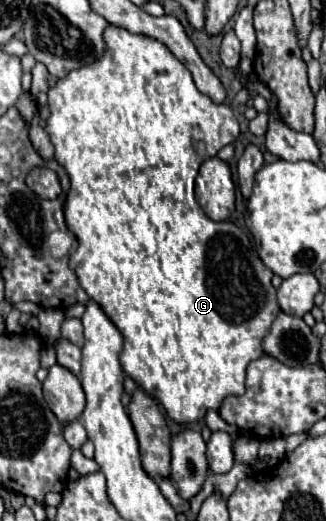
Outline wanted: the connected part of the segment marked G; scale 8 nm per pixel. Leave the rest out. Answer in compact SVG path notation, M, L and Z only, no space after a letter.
M109 25L103 31L105 39L105 51L103 57L91 65L79 67L69 71L63 79L57 79L53 87L47 91L47 105L49 105L49 117L47 117L47 135L55 147L55 159L61 167L65 167L71 189L65 199L65 225L69 231L77 237L77 251L71 255L69 266L79 279L79 285L85 289L85 293L91 297L91 301L99 303L99 307L105 311L105 315L113 321L113 325L123 335L123 351L121 351L121 365L125 373L135 379L137 385L141 385L147 393L157 397L171 419L177 423L193 423L205 417L207 409L219 409L219 403L227 395L243 395L245 391L245 369L251 361L259 359L263 355L263 337L269 333L271 323L275 321L279 313L275 287L271 285L273 273L265 267L265 263L259 259L257 251L251 247L251 241L243 229L239 229L231 221L211 221L199 203L195 201L193 185L195 177L199 173L199 167L205 159L215 157L217 151L229 143L233 143L239 135L239 123L233 115L233 109L225 103L217 105L211 101L211 97L203 95L189 73L189 69L157 39L129 33L123 27Z

